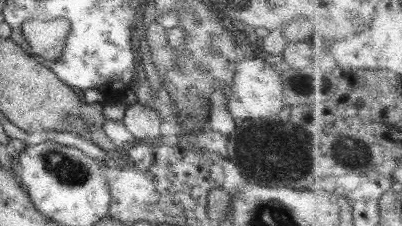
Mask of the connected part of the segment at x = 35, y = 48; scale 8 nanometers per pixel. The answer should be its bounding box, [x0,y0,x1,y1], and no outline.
[21,19,70,61]

